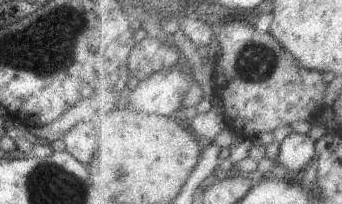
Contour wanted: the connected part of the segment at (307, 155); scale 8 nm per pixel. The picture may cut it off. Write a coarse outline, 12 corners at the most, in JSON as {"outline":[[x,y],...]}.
{"outline":[[290,134],[281,141],[280,161],[289,175],[319,155],[308,134]]}

